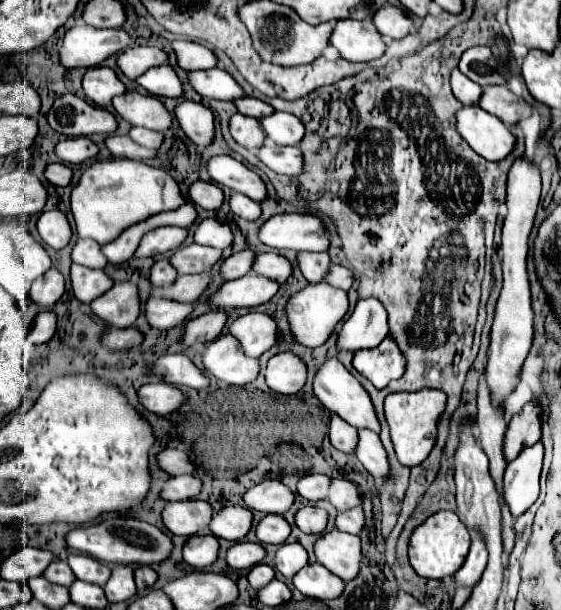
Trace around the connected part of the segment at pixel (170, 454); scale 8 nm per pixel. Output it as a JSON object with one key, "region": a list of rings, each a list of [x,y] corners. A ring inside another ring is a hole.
{"region":[[[165,449],[157,455],[159,467],[165,469],[169,475],[185,475],[195,473],[195,465],[189,461],[189,455],[181,449]]]}

